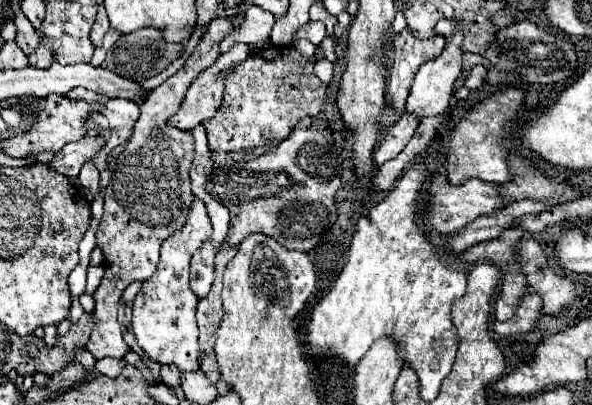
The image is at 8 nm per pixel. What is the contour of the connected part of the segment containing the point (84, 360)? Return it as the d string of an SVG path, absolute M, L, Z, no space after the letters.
M79 349L74 355L74 361L79 362L88 372L94 369L96 359L86 349Z

